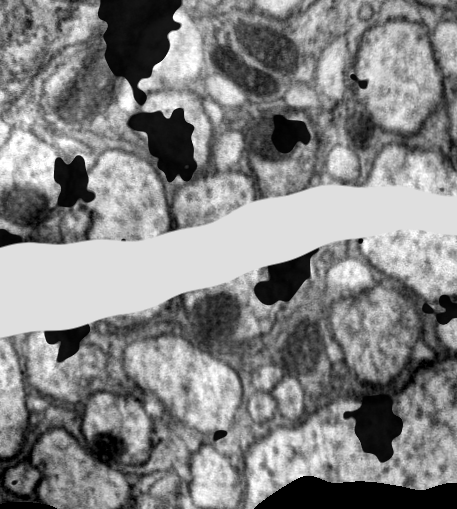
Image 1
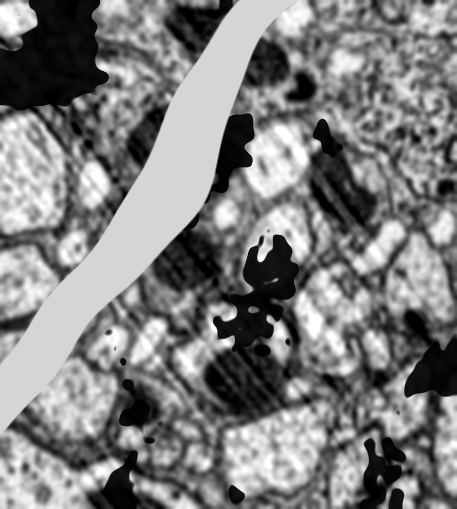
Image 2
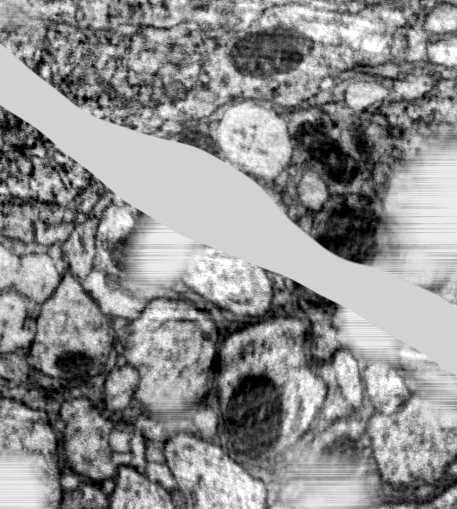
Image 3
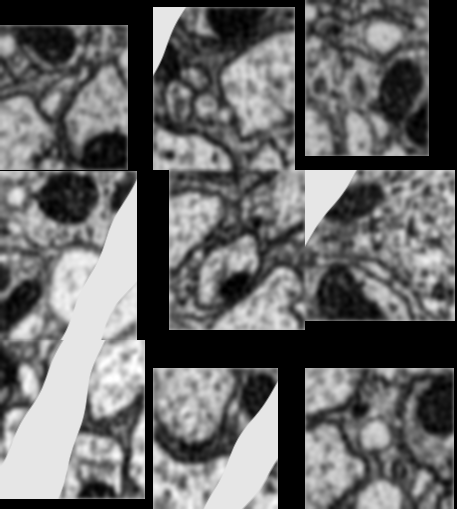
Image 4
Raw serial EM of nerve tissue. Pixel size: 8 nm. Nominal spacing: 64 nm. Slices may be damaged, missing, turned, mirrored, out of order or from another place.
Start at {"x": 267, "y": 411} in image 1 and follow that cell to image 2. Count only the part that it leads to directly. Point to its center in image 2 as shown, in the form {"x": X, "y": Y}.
{"x": 200, "y": 457}

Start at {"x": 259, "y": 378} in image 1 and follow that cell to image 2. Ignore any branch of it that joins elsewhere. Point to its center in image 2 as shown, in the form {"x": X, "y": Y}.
{"x": 189, "y": 430}

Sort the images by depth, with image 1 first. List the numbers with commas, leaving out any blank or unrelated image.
1, 4, 3, 2

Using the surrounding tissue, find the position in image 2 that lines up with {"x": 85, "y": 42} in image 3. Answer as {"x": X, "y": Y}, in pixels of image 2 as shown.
{"x": 444, "y": 48}

